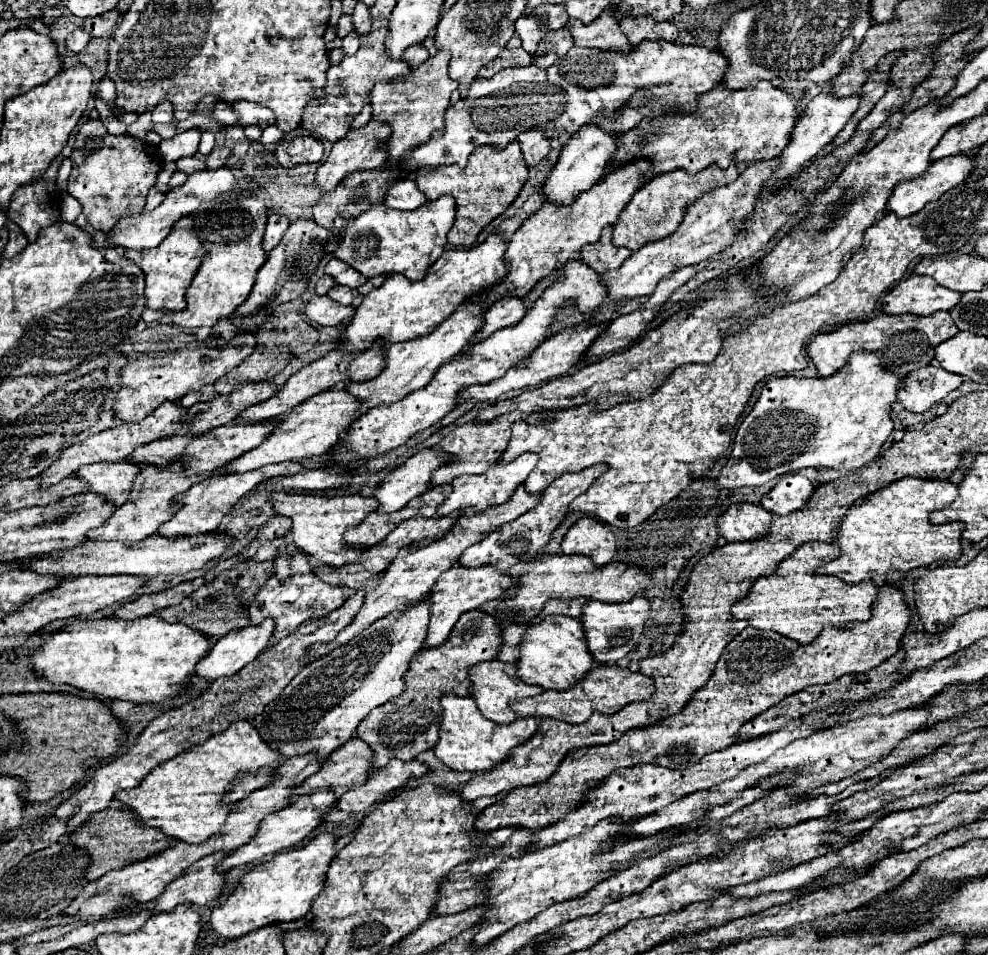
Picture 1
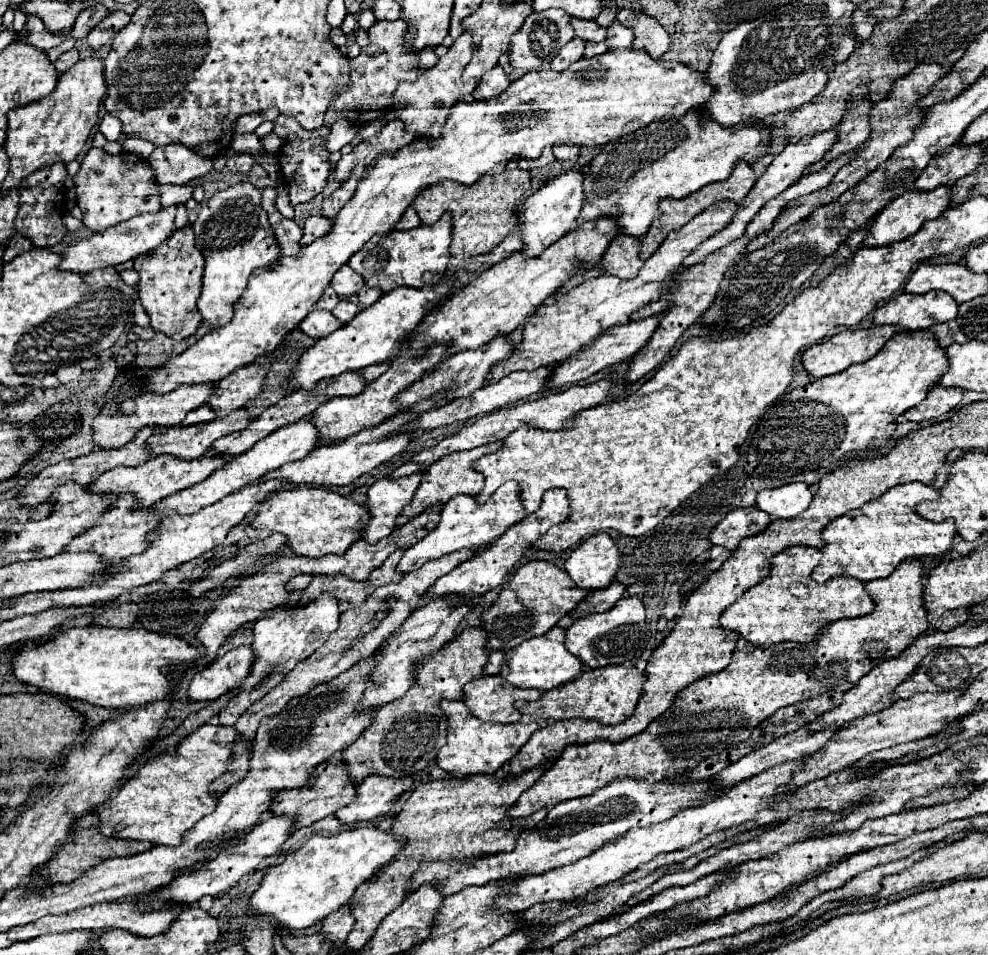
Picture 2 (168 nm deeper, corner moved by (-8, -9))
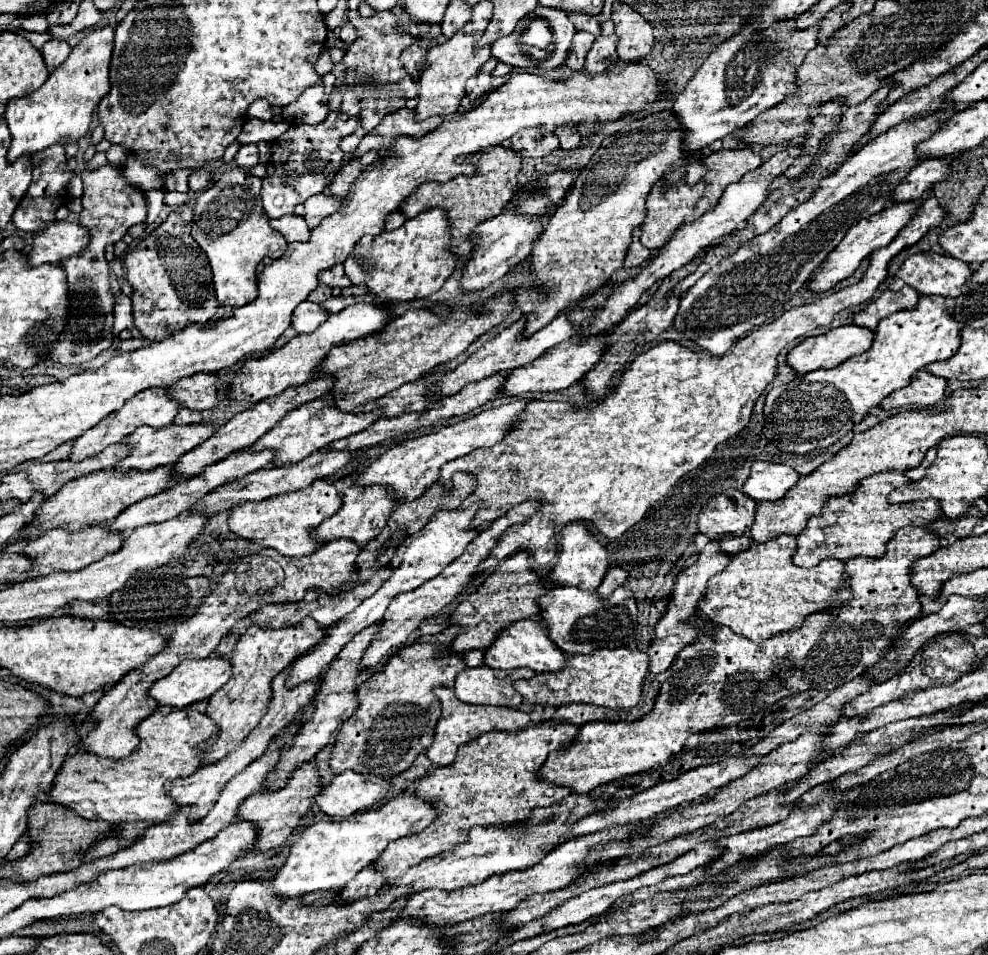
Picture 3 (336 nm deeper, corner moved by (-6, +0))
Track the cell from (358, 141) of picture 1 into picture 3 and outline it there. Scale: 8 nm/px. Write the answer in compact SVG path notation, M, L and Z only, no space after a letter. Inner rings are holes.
M402 108L396 110L394 114L388 114L374 130L370 136L366 136L366 140L362 140L362 144L366 146L364 152L376 148L382 156L386 156L390 152L390 144L394 138L400 136L410 136L410 138L422 138L424 134L436 130L436 126L442 124L440 116L428 118L428 120L416 120L414 118L414 110Z

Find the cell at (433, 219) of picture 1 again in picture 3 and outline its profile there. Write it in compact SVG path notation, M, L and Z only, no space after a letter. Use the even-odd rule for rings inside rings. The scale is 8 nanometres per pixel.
M432 208L406 220L398 230L364 236L344 262L352 284L364 284L372 294L390 302L410 302L438 292L456 268L456 256L448 252L450 222L442 208Z

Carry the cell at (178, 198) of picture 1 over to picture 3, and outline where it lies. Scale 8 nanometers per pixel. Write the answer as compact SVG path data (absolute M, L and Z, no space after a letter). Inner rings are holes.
M52 222L44 230L36 232L32 246L26 250L28 266L58 264L70 254L78 254L90 242L90 234L78 226L78 222Z

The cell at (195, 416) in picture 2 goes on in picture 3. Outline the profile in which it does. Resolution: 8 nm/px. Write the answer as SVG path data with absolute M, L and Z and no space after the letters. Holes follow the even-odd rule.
M178 410L174 424L198 424L202 420L202 414L198 410Z

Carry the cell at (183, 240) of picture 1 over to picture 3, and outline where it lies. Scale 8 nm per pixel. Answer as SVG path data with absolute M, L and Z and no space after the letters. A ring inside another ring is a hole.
M182 204L124 256L126 280L132 286L134 326L148 340L158 342L184 326L206 324L220 306L216 296L212 296L212 270L208 258L190 236L190 224L192 208Z

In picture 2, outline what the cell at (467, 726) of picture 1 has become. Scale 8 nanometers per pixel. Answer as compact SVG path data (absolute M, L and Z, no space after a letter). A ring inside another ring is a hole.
M442 701L442 709L448 717L448 743L436 757L438 767L448 771L454 777L466 775L494 775L502 769L518 751L520 747L538 731L538 723L516 723L516 725L498 725L498 723L484 723L476 719L464 701Z

